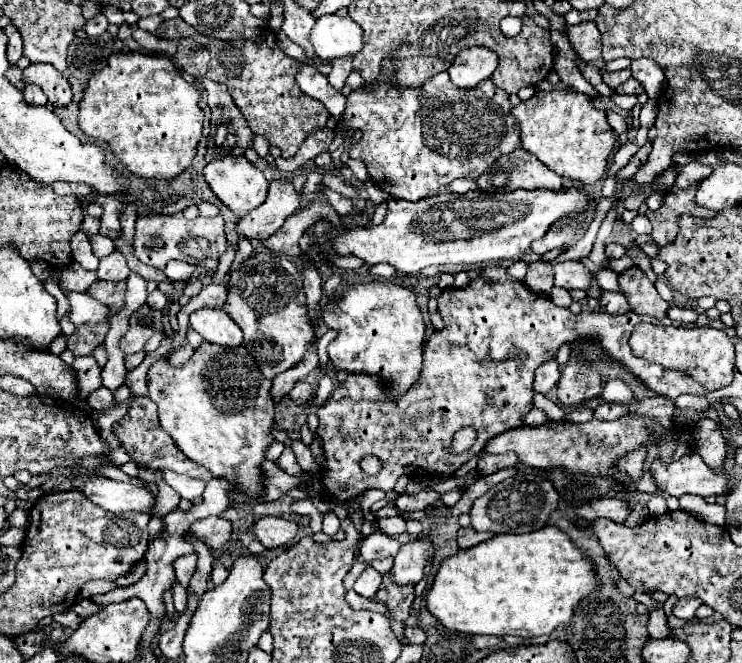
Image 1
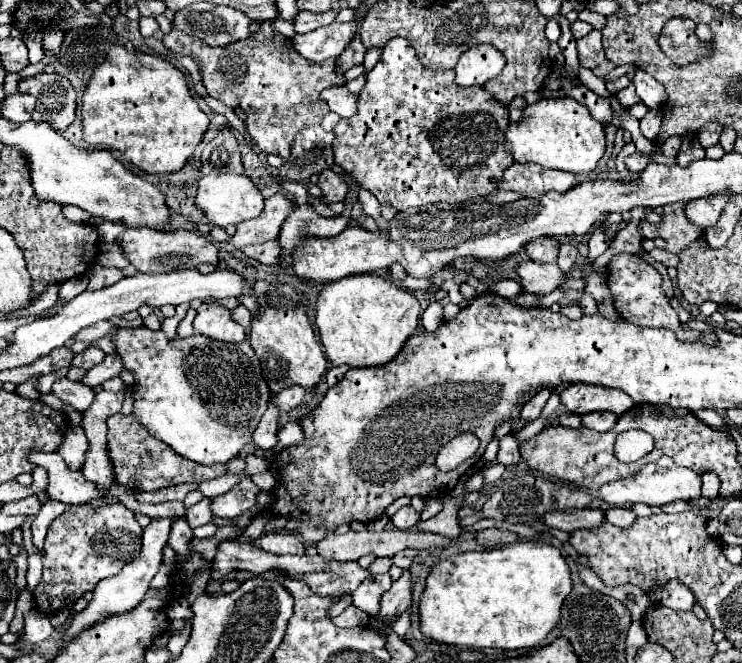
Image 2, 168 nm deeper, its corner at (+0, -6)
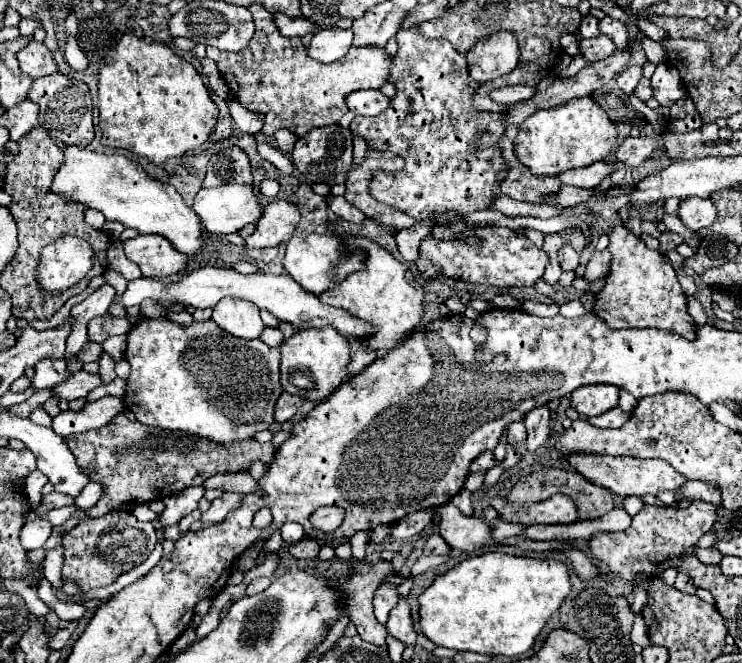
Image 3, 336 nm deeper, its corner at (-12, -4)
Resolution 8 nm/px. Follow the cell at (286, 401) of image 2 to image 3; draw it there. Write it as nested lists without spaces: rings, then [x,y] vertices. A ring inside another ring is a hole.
[[[286,391],[280,395],[280,399],[276,401],[276,411],[274,411],[274,421],[278,423],[286,423],[292,419],[292,415],[298,411],[298,407],[304,403],[304,399],[300,399],[300,395],[288,395]]]

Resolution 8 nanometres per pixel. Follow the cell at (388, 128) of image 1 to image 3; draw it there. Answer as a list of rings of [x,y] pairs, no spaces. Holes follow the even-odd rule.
[[[418,25],[410,29],[402,29],[398,35],[398,53],[394,57],[392,75],[396,85],[396,97],[390,107],[376,117],[356,117],[350,125],[352,133],[360,133],[368,149],[376,151],[392,151],[406,161],[404,171],[392,173],[376,173],[370,183],[370,193],[378,201],[392,205],[414,219],[426,219],[430,215],[458,211],[472,213],[480,209],[488,209],[492,203],[492,185],[496,183],[496,175],[500,171],[508,171],[500,149],[498,139],[506,131],[504,113],[486,113],[476,111],[472,107],[472,97],[480,83],[470,79],[466,57],[458,53],[444,39],[428,39],[418,33]]]

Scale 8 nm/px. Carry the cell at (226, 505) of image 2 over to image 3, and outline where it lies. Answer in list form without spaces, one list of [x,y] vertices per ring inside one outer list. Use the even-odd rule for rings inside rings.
[[[224,493],[222,497],[218,497],[218,499],[212,501],[210,509],[206,513],[202,513],[202,519],[200,521],[204,525],[206,523],[208,525],[214,525],[214,523],[222,521],[228,515],[228,511],[232,511],[234,507],[238,507],[242,503],[242,499],[244,499],[244,495],[240,495],[240,493]]]

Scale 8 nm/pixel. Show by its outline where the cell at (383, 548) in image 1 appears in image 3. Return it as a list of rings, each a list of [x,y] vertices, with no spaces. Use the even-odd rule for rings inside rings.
[[[432,533],[424,545],[424,555],[448,555],[452,549],[438,533]]]

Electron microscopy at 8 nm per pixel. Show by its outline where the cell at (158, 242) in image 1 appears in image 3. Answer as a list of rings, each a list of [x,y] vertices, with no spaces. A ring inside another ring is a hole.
[[[138,235],[124,241],[126,257],[136,263],[144,277],[168,277],[184,271],[188,255],[176,251],[162,235]]]

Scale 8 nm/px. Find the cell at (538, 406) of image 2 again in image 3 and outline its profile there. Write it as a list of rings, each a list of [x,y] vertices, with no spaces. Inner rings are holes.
[[[544,405],[528,411],[528,415],[524,415],[524,423],[528,429],[526,449],[528,451],[540,449],[550,435],[550,409]]]

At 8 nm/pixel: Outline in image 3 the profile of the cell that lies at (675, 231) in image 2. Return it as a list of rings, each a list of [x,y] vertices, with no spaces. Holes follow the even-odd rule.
[[[662,233],[660,235],[660,251],[668,253],[668,251],[676,251],[676,247],[682,243],[682,237],[676,233]]]

